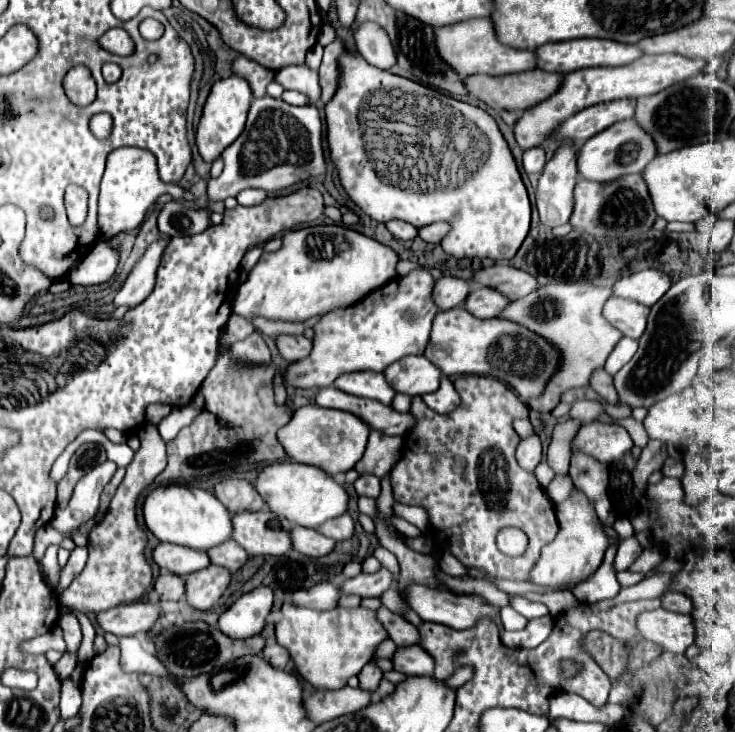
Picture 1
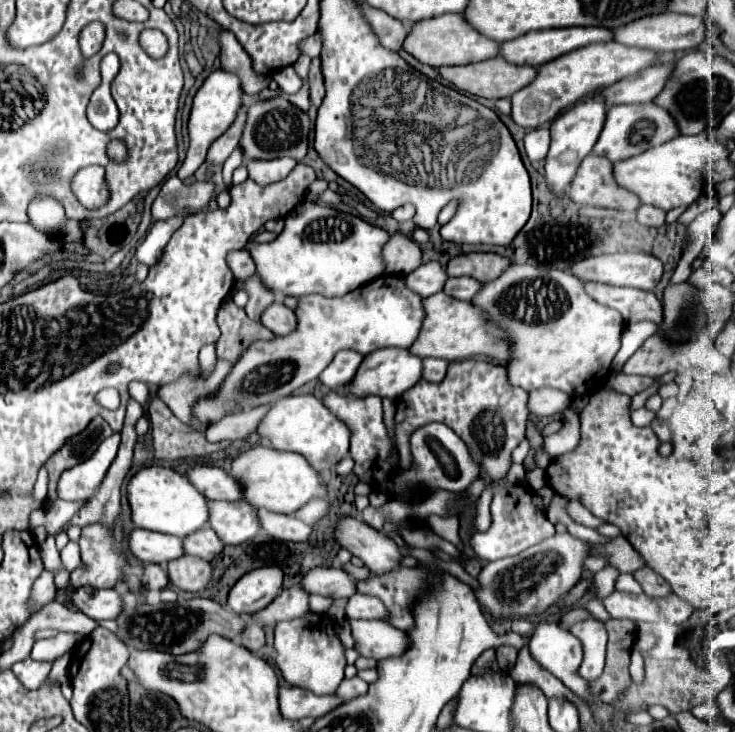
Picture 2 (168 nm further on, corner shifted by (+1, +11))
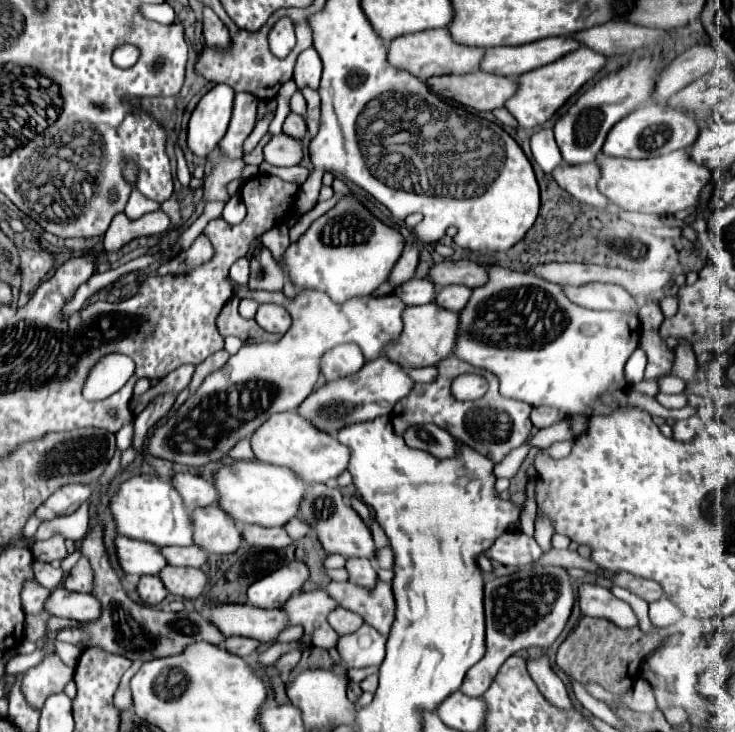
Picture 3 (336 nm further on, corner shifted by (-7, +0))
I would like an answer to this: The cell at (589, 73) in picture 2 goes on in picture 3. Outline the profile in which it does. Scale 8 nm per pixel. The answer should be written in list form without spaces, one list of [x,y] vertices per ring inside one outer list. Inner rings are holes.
[[[583,47],[583,51],[575,51],[575,55],[567,55],[567,59],[559,59],[559,63],[553,63],[551,67],[539,67],[539,71],[529,71],[527,75],[521,75],[517,79],[519,89],[515,97],[505,103],[509,113],[519,121],[525,129],[537,129],[543,127],[567,101],[571,95],[575,95],[589,79],[593,79],[603,67],[607,65],[607,57]]]

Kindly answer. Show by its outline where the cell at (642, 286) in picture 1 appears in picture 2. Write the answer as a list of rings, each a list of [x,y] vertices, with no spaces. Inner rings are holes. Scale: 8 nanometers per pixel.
[[[639,252],[591,256],[571,264],[569,270],[583,282],[603,282],[639,290],[653,290],[663,276],[663,264],[655,256]]]

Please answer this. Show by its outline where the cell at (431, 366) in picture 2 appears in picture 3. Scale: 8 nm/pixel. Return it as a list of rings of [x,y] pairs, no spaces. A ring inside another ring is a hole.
[[[421,367],[421,369],[409,369],[407,371],[411,375],[411,379],[419,381],[419,383],[433,383],[437,379],[437,369],[435,367]]]

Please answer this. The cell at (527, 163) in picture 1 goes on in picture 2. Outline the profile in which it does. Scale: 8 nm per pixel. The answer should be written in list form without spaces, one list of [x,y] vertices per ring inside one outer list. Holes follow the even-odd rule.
[[[535,128],[531,132],[525,134],[525,152],[529,156],[531,162],[537,162],[537,160],[543,160],[549,152],[549,144],[551,144],[551,138],[549,138],[549,128]]]

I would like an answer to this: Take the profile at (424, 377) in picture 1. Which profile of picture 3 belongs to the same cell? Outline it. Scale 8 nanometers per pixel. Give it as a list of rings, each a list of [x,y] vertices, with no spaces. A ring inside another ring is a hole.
[[[373,359],[367,361],[355,375],[347,379],[337,379],[337,383],[327,383],[313,391],[301,405],[299,405],[299,415],[305,419],[311,419],[319,429],[335,435],[339,427],[345,427],[347,423],[359,423],[367,419],[375,419],[379,415],[389,415],[395,407],[395,403],[403,397],[407,397],[413,389],[415,381],[409,377],[409,373],[393,363],[391,359]]]

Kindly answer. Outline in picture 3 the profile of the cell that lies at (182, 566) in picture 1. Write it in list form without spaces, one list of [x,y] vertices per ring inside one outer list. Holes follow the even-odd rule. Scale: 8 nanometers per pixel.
[[[119,535],[115,539],[117,557],[127,575],[159,575],[167,567],[167,559],[161,553],[161,547],[137,539]]]

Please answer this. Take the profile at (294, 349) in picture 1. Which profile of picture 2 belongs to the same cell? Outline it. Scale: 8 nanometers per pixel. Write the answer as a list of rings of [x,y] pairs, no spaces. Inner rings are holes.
[[[273,302],[271,306],[265,308],[261,316],[261,324],[265,324],[273,334],[281,336],[295,330],[297,318],[295,318],[295,312],[287,308],[283,302]]]

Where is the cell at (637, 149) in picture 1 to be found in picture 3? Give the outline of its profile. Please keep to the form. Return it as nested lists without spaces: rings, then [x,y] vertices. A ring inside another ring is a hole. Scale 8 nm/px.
[[[645,105],[621,119],[607,135],[603,153],[609,157],[627,157],[627,159],[647,159],[659,157],[683,147],[691,147],[699,135],[697,121],[691,115],[671,109],[667,105]]]

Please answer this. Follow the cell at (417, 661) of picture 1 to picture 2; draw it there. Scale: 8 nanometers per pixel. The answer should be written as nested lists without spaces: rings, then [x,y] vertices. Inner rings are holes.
[[[351,620],[350,626],[355,640],[353,648],[359,656],[383,660],[389,656],[399,656],[409,648],[407,634],[381,620]]]

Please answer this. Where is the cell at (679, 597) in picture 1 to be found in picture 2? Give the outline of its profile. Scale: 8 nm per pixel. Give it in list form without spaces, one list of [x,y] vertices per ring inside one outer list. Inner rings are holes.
[[[647,566],[635,570],[633,576],[635,576],[635,580],[639,580],[639,584],[647,596],[667,596],[671,592],[669,584],[657,572],[653,572]]]

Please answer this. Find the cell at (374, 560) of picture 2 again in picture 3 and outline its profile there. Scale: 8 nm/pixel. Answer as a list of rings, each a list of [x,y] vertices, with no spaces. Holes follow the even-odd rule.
[[[313,485],[303,499],[301,513],[307,519],[307,523],[313,525],[313,529],[315,529],[315,533],[317,533],[317,537],[319,537],[319,541],[327,553],[337,553],[337,555],[343,555],[347,559],[359,557],[359,559],[375,561],[379,549],[375,547],[371,529],[351,509],[351,505],[347,505],[343,501],[343,497],[337,489],[327,487],[327,485]]]

